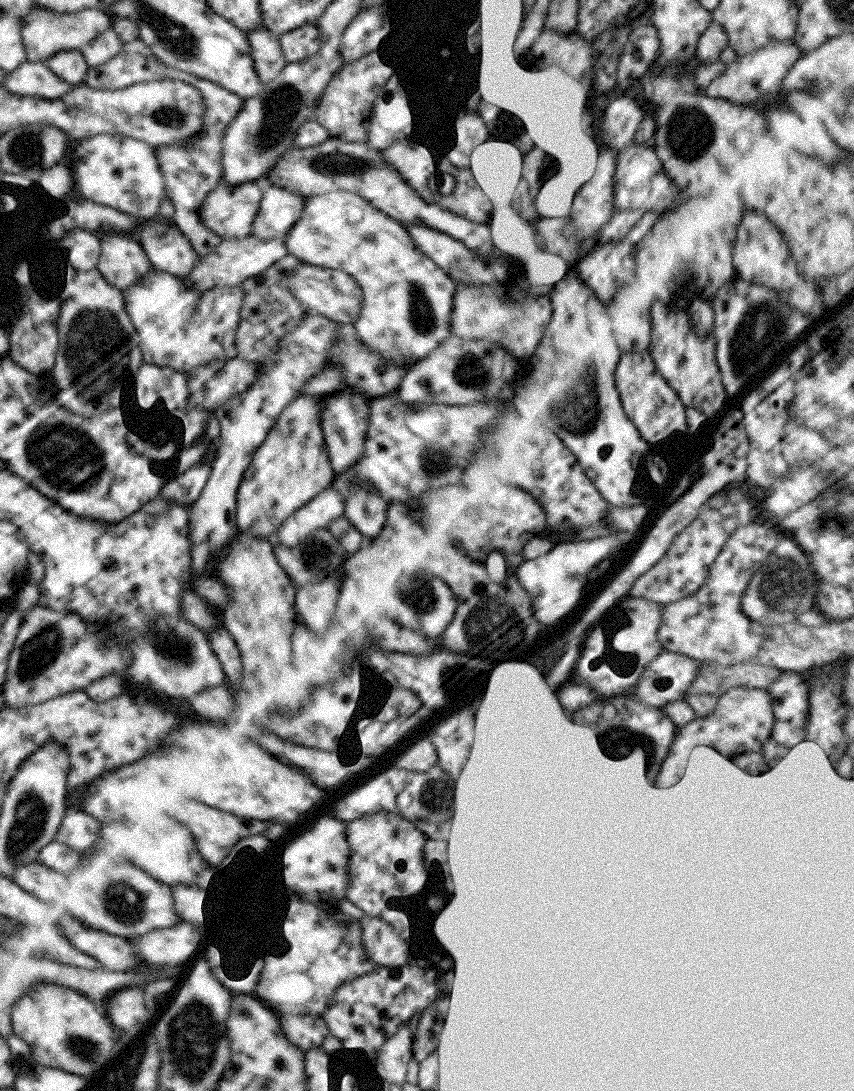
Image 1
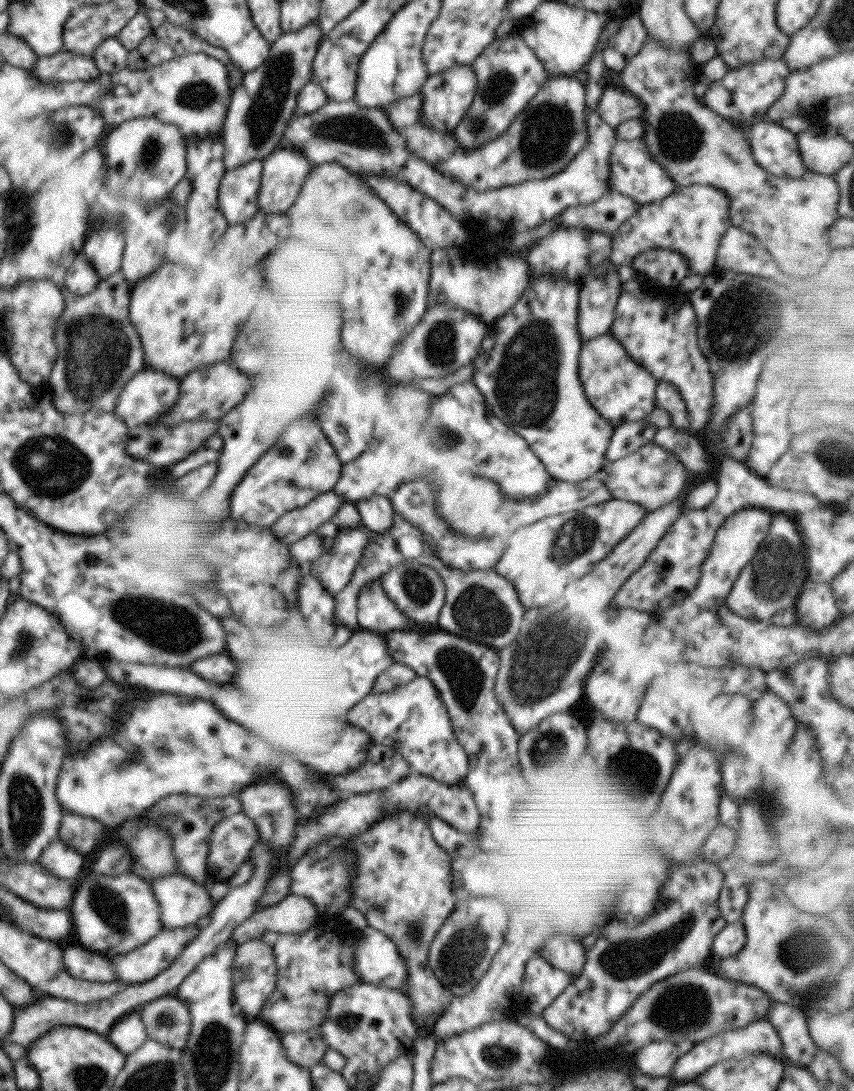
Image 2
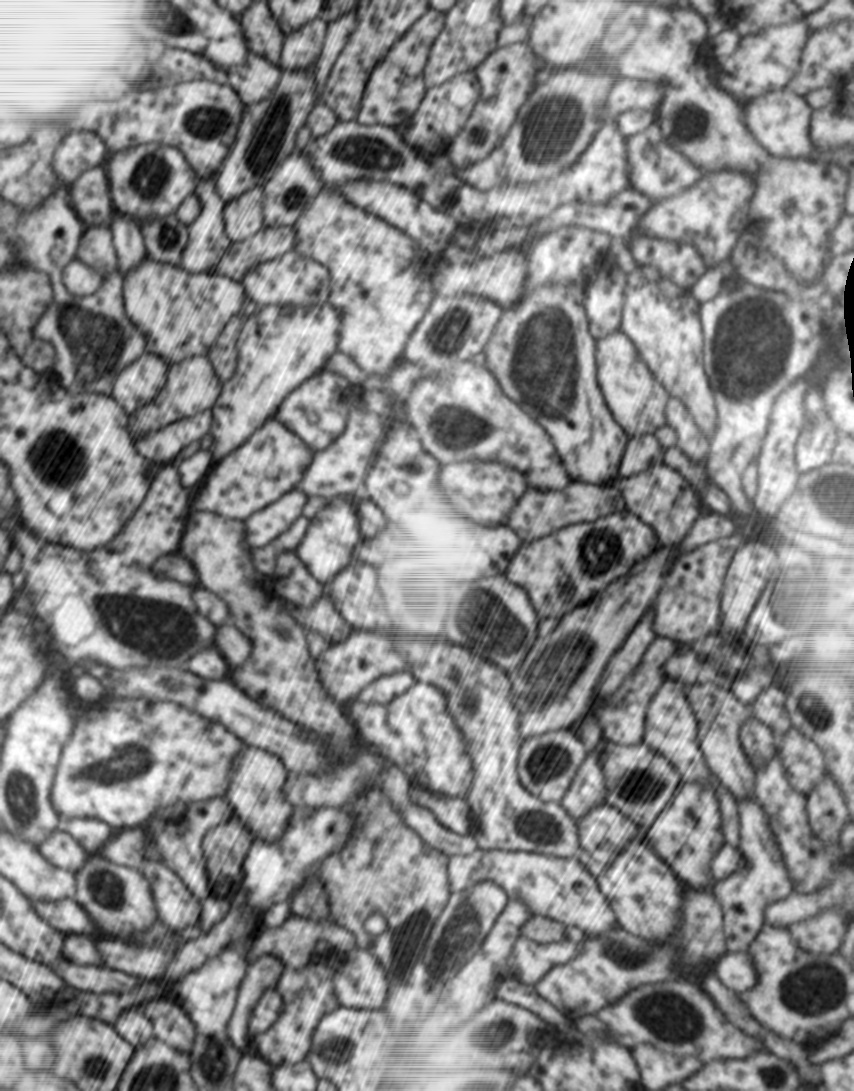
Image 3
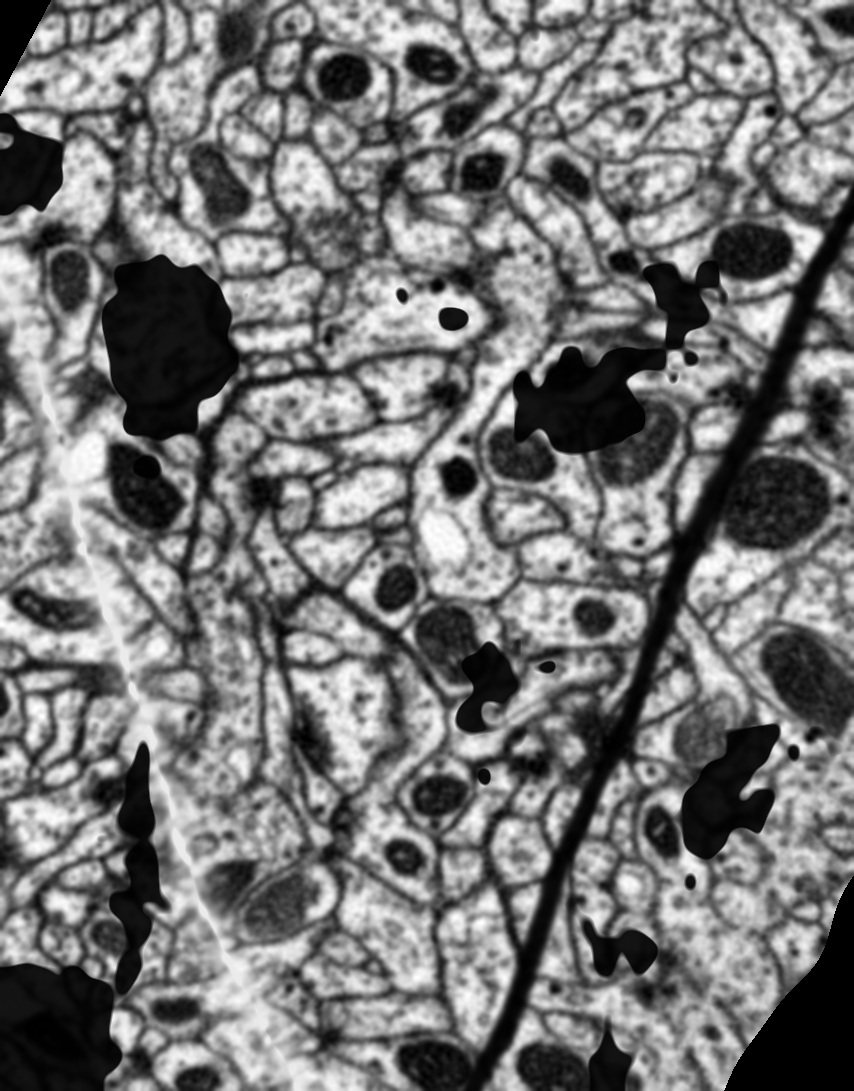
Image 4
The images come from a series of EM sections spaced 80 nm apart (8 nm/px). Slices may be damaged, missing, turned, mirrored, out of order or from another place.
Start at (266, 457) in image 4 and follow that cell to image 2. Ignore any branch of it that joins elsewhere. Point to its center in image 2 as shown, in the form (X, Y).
(295, 525)

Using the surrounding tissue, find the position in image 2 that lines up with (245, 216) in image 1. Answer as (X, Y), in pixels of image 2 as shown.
(247, 195)

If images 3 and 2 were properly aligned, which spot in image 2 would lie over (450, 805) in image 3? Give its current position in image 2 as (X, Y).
(453, 798)

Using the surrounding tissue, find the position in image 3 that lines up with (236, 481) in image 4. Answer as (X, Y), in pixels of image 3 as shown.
(223, 573)

